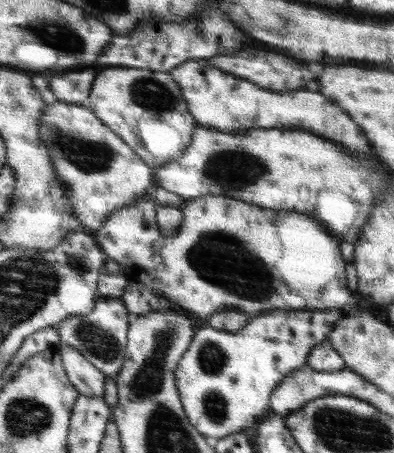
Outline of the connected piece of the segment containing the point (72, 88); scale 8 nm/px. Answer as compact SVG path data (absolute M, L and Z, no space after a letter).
M82 70L82 72L72 72L72 74L66 72L64 76L50 78L51 99L88 107L94 76L96 76L94 70Z

